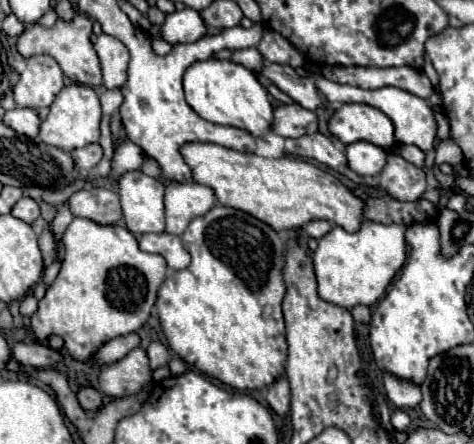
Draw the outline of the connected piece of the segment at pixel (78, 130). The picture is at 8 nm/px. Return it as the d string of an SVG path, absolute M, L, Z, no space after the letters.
M73 83L63 87L61 93L55 97L47 119L41 123L39 137L47 145L59 147L63 151L73 151L99 141L99 121L101 121L101 105L97 93L87 85Z

